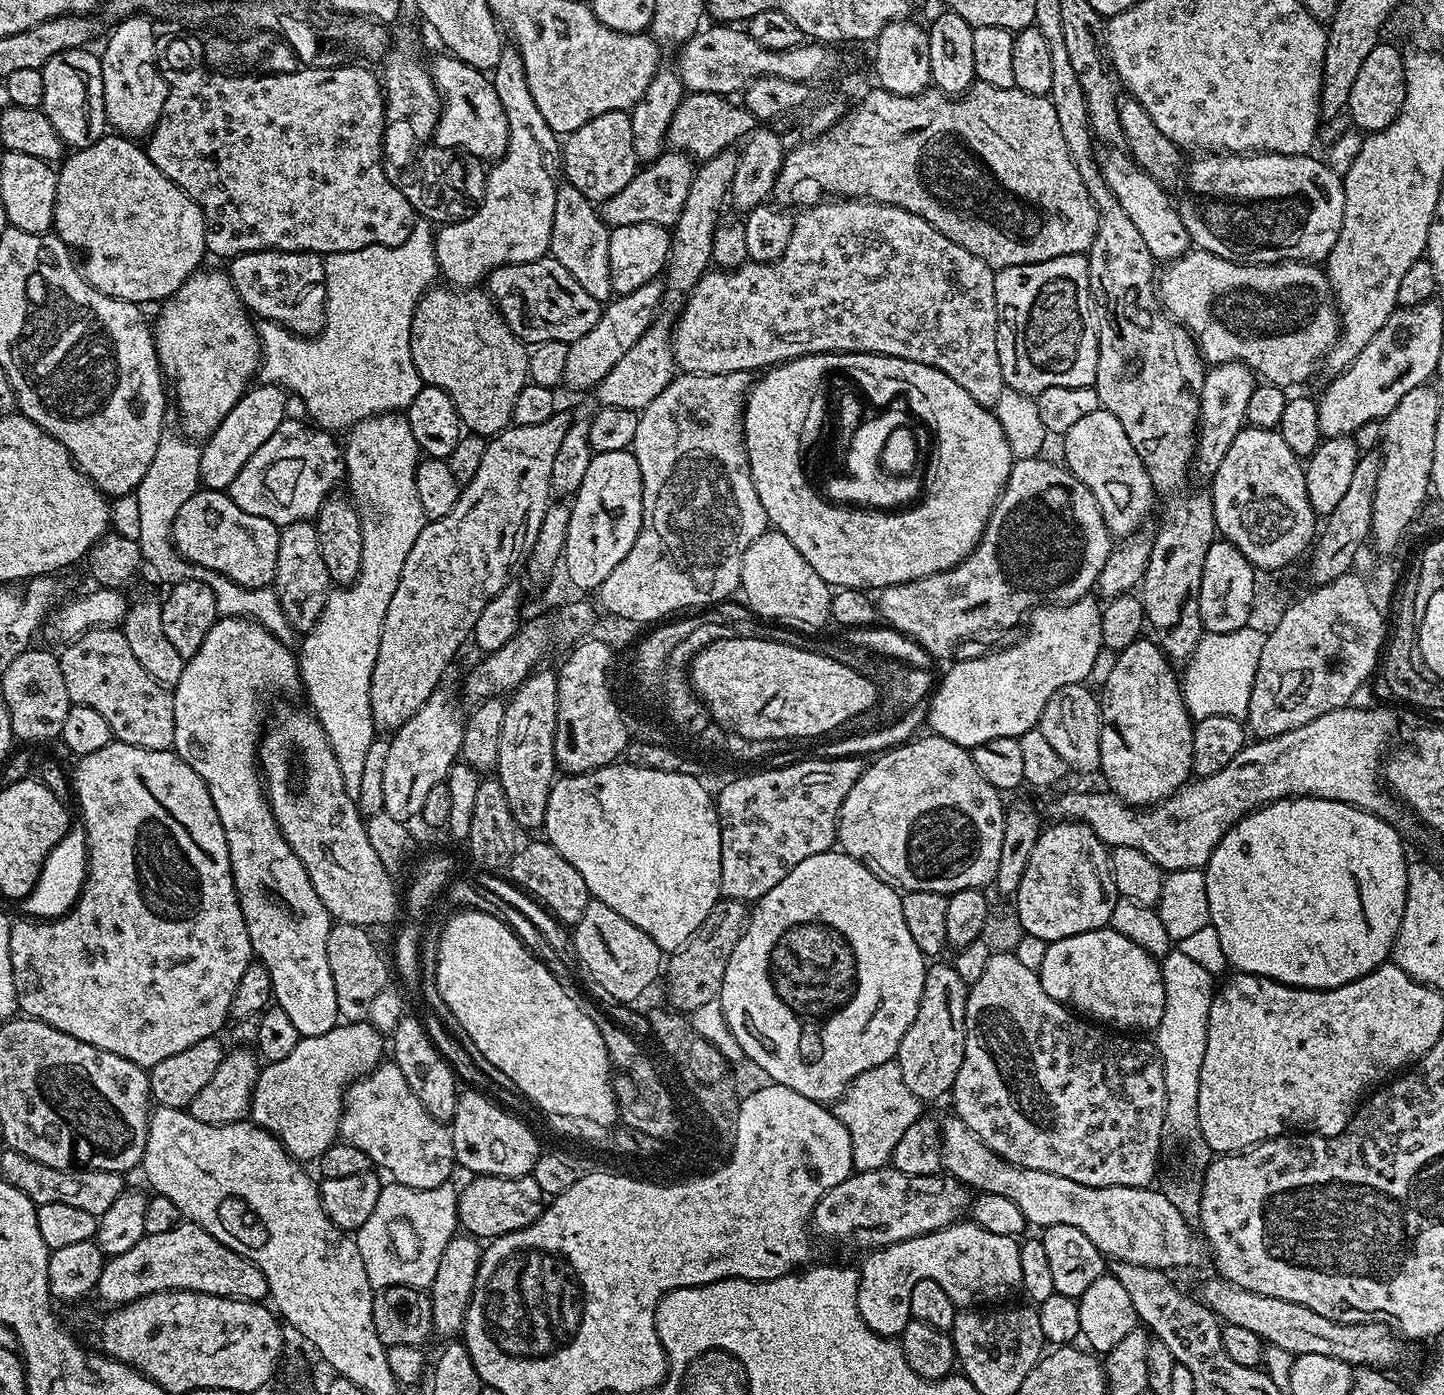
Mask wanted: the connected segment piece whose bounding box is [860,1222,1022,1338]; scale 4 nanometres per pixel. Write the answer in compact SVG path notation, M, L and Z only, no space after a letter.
M957 1222L948 1228L940 1228L936 1232L927 1232L925 1236L903 1240L885 1248L869 1251L864 1260L860 1278L860 1306L868 1310L872 1304L870 1323L881 1336L899 1337L904 1325L910 1317L910 1294L914 1286L923 1280L933 1280L950 1294L957 1309L968 1310L973 1306L996 1306L1007 1296L1019 1293L1022 1289L1022 1258L1020 1244L1013 1237L1002 1234L990 1234L990 1230L980 1227L975 1222Z

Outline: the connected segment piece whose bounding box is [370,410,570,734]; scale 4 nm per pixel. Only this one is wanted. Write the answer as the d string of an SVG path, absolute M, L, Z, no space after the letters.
M564 410L557 411L556 415L546 418L538 426L509 426L502 432L497 432L486 443L486 454L482 454L482 462L478 466L478 474L470 478L470 482L460 489L458 502L454 502L454 510L437 520L428 520L422 534L418 534L418 542L406 554L406 566L402 566L402 578L398 578L398 590L394 590L394 598L390 598L390 610L386 610L386 622L382 622L382 642L378 642L378 662L374 662L374 674L370 678L370 714L372 715L377 733L391 734L401 728L421 706L428 701L430 694L441 687L444 671L452 664L452 659L460 652L464 643L469 643L474 626L478 622L478 614L486 610L486 602L494 598L509 583L512 567L527 557L534 538L538 538L538 526L542 526L542 518L546 514L550 503L550 470L554 466L554 454L562 438L566 438L566 430L570 423L570 416Z

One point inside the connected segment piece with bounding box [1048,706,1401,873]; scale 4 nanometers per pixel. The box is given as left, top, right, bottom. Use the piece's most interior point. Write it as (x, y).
(1339, 756)

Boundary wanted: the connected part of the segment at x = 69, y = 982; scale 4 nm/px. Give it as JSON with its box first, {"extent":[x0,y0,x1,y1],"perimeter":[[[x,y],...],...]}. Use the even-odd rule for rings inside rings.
{"extent":[10,742,253,1070],"perimeter":[[[113,742],[102,746],[102,750],[94,750],[94,754],[79,757],[75,763],[76,773],[73,771],[70,779],[74,800],[77,805],[80,803],[80,816],[88,836],[88,873],[76,903],[63,916],[55,919],[20,918],[13,923],[10,930],[10,963],[14,965],[18,1006],[25,1017],[46,1022],[62,1034],[70,1034],[90,1046],[98,1046],[98,1050],[118,1054],[140,1068],[150,1070],[165,1058],[194,1046],[194,1042],[216,1036],[219,1028],[229,1023],[228,1011],[234,990],[238,990],[238,982],[242,982],[246,966],[253,963],[248,927],[240,909],[240,899],[236,896],[236,884],[232,880],[230,850],[218,810],[214,810],[210,790],[175,751],[159,752]]]}

